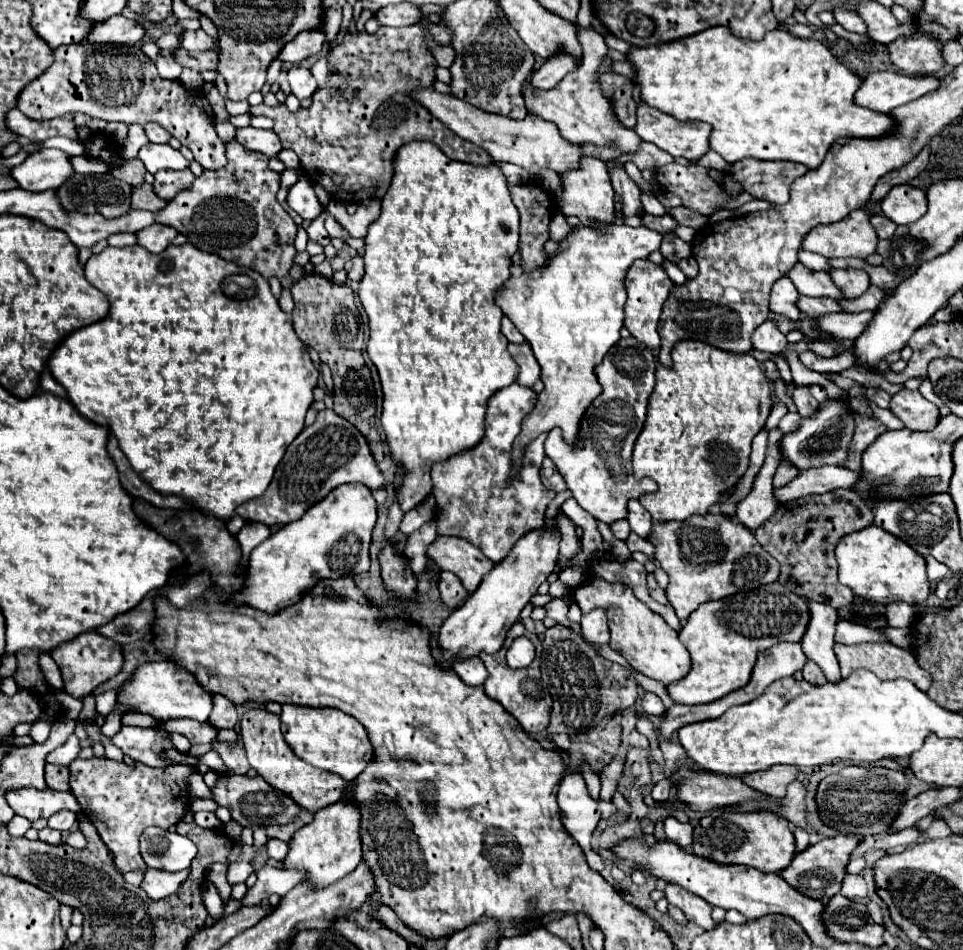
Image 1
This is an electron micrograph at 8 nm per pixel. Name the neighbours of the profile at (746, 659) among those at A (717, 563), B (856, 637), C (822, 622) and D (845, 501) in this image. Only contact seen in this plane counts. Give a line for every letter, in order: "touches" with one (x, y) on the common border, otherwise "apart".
A: touches (728, 596)
B: apart
C: touches (809, 621)
D: touches (792, 591)

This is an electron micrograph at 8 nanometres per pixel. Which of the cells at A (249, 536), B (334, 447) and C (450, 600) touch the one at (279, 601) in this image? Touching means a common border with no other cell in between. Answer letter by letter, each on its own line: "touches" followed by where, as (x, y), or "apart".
A: touches (254, 547)
B: touches (323, 498)
C: apart

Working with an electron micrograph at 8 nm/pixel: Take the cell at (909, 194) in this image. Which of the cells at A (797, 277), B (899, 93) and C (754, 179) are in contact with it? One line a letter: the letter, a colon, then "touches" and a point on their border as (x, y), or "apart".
A: apart
B: apart
C: apart

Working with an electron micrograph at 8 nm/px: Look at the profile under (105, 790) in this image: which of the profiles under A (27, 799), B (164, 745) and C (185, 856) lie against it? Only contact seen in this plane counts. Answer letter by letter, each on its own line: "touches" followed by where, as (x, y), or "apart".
A: touches (76, 800)
B: touches (159, 767)
C: touches (138, 841)

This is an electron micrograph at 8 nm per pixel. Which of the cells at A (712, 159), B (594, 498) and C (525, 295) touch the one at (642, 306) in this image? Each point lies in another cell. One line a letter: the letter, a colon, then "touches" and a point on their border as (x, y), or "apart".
A: apart
B: touches (643, 343)
C: touches (625, 288)

